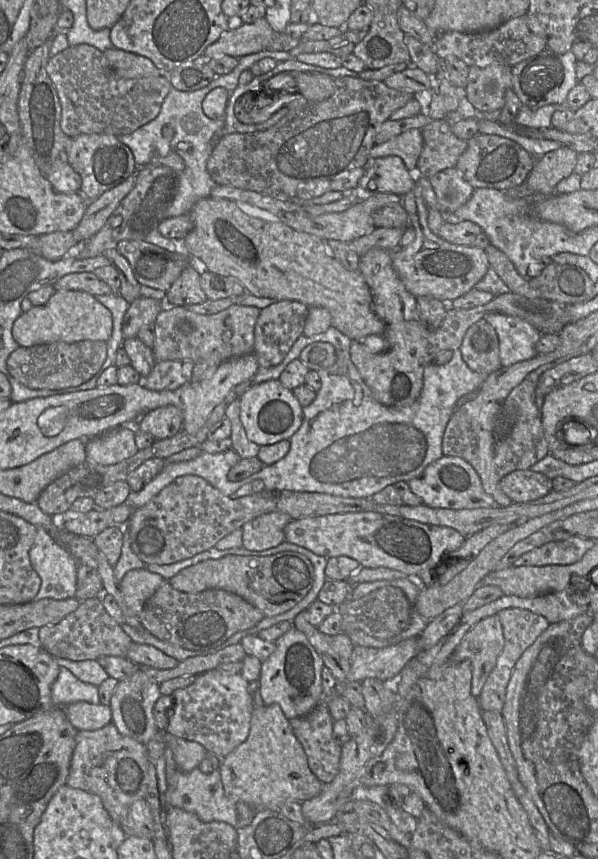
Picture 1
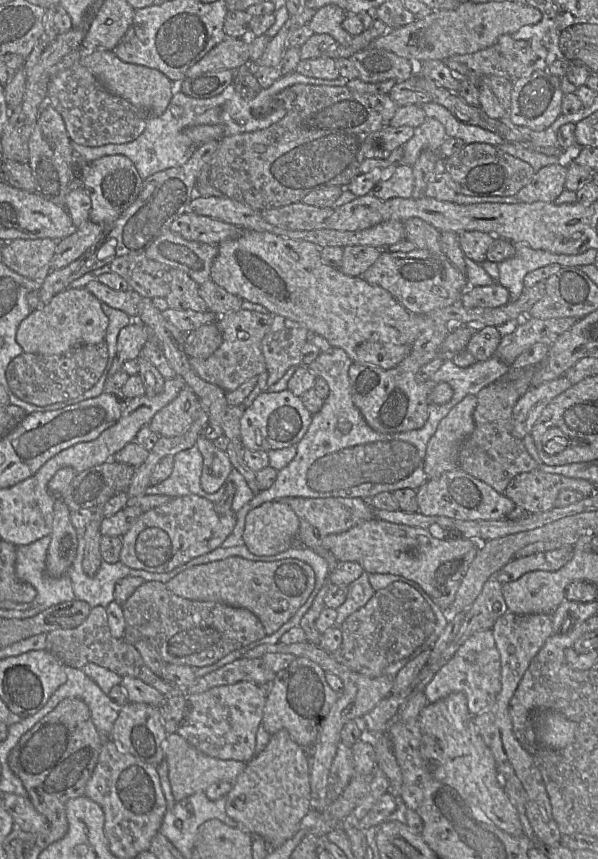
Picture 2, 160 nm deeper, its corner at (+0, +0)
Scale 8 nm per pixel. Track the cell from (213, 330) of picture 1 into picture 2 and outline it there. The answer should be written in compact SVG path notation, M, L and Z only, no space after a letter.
M244 309L219 315L216 325L222 334L221 345L206 359L189 357L190 365L204 381L220 387L226 393L234 391L247 380L266 371L262 340L270 329L272 316L270 313Z

